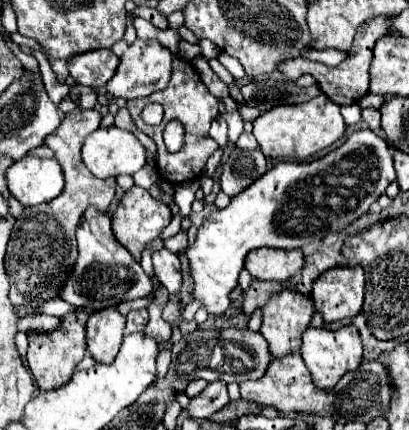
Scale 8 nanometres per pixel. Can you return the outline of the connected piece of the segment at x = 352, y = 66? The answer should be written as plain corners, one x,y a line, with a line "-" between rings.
378,16
378,18
372,18
368,20
366,24
362,24
356,32
356,38
354,38
354,44
350,48
350,54
348,58
338,64
338,66
326,66
322,62
314,62
314,60
308,60
308,58
296,58
296,60
286,60
284,64
280,64
280,72
286,74
290,80
298,80
302,74
312,74
320,86
320,90
330,98
334,100
336,104
344,106
344,104
354,104
358,102
362,96
366,96
368,92
368,80
370,80
370,74
368,74
368,68
370,68
370,54
372,54
372,48
376,44
376,40
384,34
390,34
392,30
388,28
388,18
386,16

